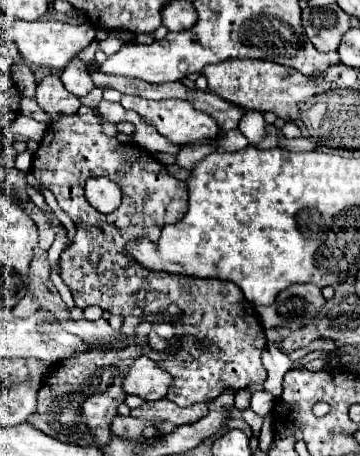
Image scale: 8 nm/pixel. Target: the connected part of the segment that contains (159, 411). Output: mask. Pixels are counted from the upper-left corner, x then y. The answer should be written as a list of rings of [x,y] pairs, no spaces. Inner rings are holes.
[[[162,398],[154,402],[144,402],[140,408],[130,410],[130,414],[144,420],[166,420],[166,422],[172,422],[174,426],[180,426],[180,424],[192,424],[204,418],[208,414],[208,408],[210,408],[210,402],[198,402],[194,406],[180,408],[174,402]]]

